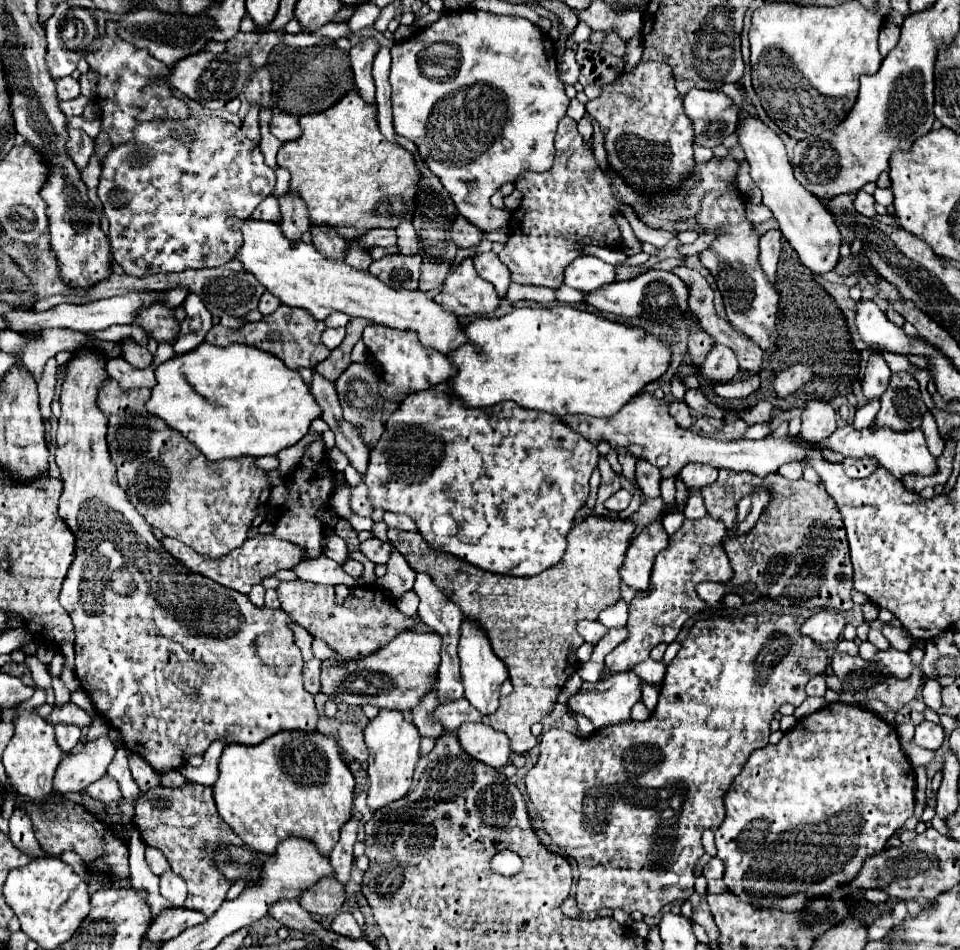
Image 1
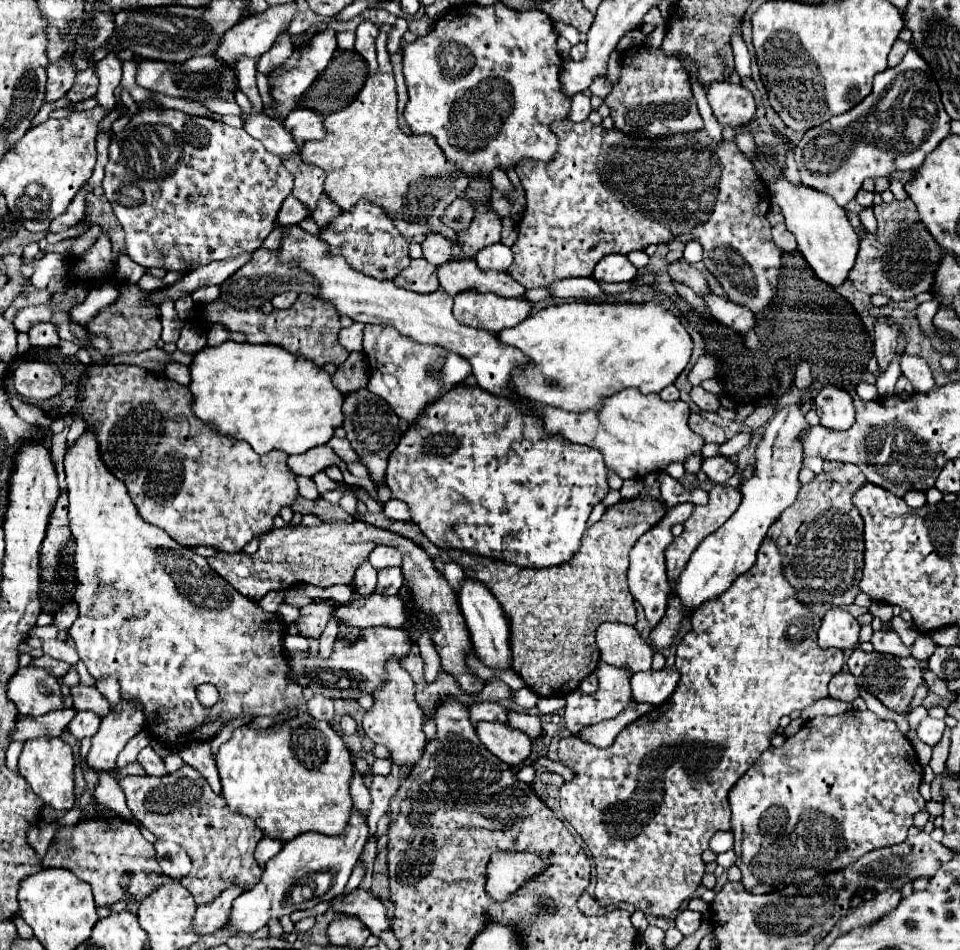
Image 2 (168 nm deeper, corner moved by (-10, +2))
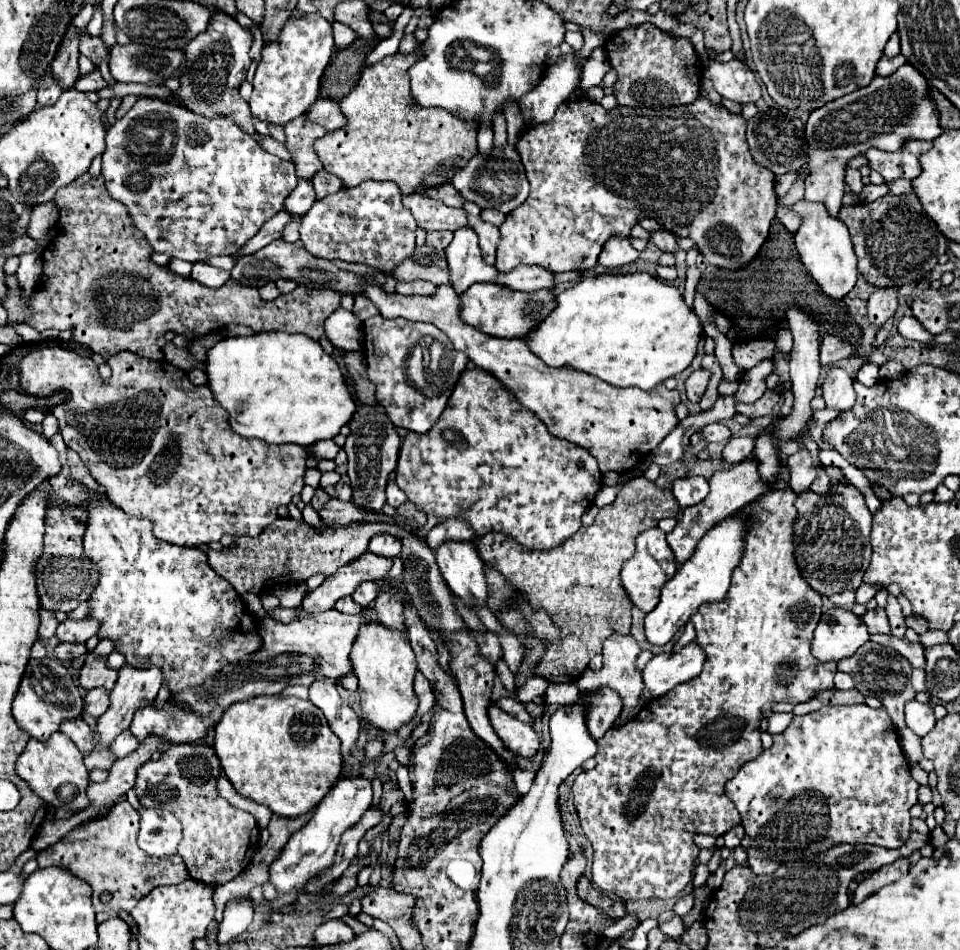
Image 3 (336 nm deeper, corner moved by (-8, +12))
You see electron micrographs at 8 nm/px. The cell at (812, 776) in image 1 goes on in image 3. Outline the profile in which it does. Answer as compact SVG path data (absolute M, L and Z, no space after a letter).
M852 704L852 706L826 706L818 712L804 714L804 716L794 716L790 726L774 736L772 748L764 750L756 760L748 762L742 766L742 770L726 784L726 796L734 802L742 816L742 826L746 830L746 838L742 840L744 850L748 852L748 866L758 872L758 874L770 874L774 872L780 864L812 856L816 852L826 852L826 848L832 848L834 844L876 844L882 848L900 848L910 834L910 808L916 804L916 794L918 794L918 782L910 776L910 764L906 762L896 728L886 712L886 708L870 708L866 704Z

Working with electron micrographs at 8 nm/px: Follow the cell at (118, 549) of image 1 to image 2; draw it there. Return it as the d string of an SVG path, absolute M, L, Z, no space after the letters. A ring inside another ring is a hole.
M92 424L88 426L88 430L82 432L82 436L72 446L66 448L64 470L66 470L66 484L68 484L68 496L70 496L68 518L70 518L70 530L72 530L72 536L74 536L74 542L76 542L74 544L74 566L76 566L76 578L78 580L76 580L74 602L78 604L78 610L80 610L80 614L78 614L76 622L72 624L72 628L68 630L68 634L74 638L76 648L78 648L78 656L86 664L88 672L94 678L100 678L104 674L116 676L118 682L120 682L122 698L128 700L128 702L138 702L142 706L144 716L146 716L144 730L148 730L152 740L156 740L160 744L166 744L170 748L192 744L192 742L206 742L206 740L212 740L214 736L218 736L220 730L238 716L272 716L272 718L276 718L276 716L288 712L292 706L296 706L298 702L304 700L302 688L300 688L298 680L292 676L292 668L290 668L290 662L288 662L284 646L282 646L284 630L286 630L286 624L284 624L282 616L266 612L256 602L242 596L234 586L230 586L222 576L218 576L208 566L204 556L194 554L190 548L178 544L164 530L160 530L156 526L150 526L140 516L140 512L136 510L136 504L128 496L128 490L126 490L124 482L118 480L108 470L108 466L102 462L100 444L98 444L98 438L96 438L96 430L92 430ZM202 682L214 684L220 692L220 700L214 704L214 708L204 708L196 698L194 690Z

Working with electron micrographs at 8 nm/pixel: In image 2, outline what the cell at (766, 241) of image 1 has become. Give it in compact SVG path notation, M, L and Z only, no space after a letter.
M784 224L772 226L772 238L774 238L776 246L778 246L782 252L792 252L792 250L796 250L796 240L794 240L794 236L786 230Z

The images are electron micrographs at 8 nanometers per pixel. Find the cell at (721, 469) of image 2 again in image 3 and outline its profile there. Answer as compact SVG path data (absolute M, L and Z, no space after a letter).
M748 436L728 440L728 444L726 444L724 452L722 452L724 454L724 462L726 464L738 464L738 462L750 458L752 450L754 450L754 444L756 444L756 440L748 438Z

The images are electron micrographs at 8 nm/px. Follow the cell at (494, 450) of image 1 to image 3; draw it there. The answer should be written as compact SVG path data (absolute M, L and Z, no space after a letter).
M472 368L460 376L450 404L434 428L426 436L408 432L400 448L396 484L418 510L436 514L438 522L464 516L476 536L502 532L526 548L548 550L568 540L582 526L580 516L594 502L592 498L602 486L602 474L594 456L576 444L550 436L546 424L532 410L524 408L490 372Z

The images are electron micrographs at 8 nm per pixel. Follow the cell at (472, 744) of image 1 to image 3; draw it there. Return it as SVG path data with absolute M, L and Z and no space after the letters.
M496 704L488 708L488 716L494 732L500 736L500 740L506 744L510 752L514 752L516 756L534 756L538 752L540 738L530 724L522 724L520 720L514 720Z

